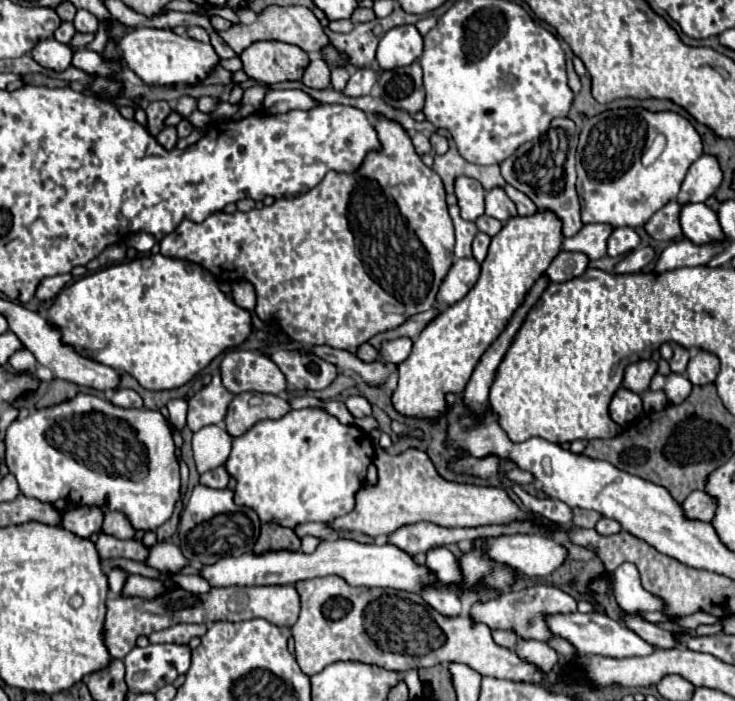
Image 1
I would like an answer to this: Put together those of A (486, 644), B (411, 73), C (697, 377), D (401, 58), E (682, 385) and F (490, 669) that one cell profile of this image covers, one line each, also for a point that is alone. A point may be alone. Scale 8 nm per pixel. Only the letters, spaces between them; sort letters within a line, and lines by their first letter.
A F
B
C
D
E

